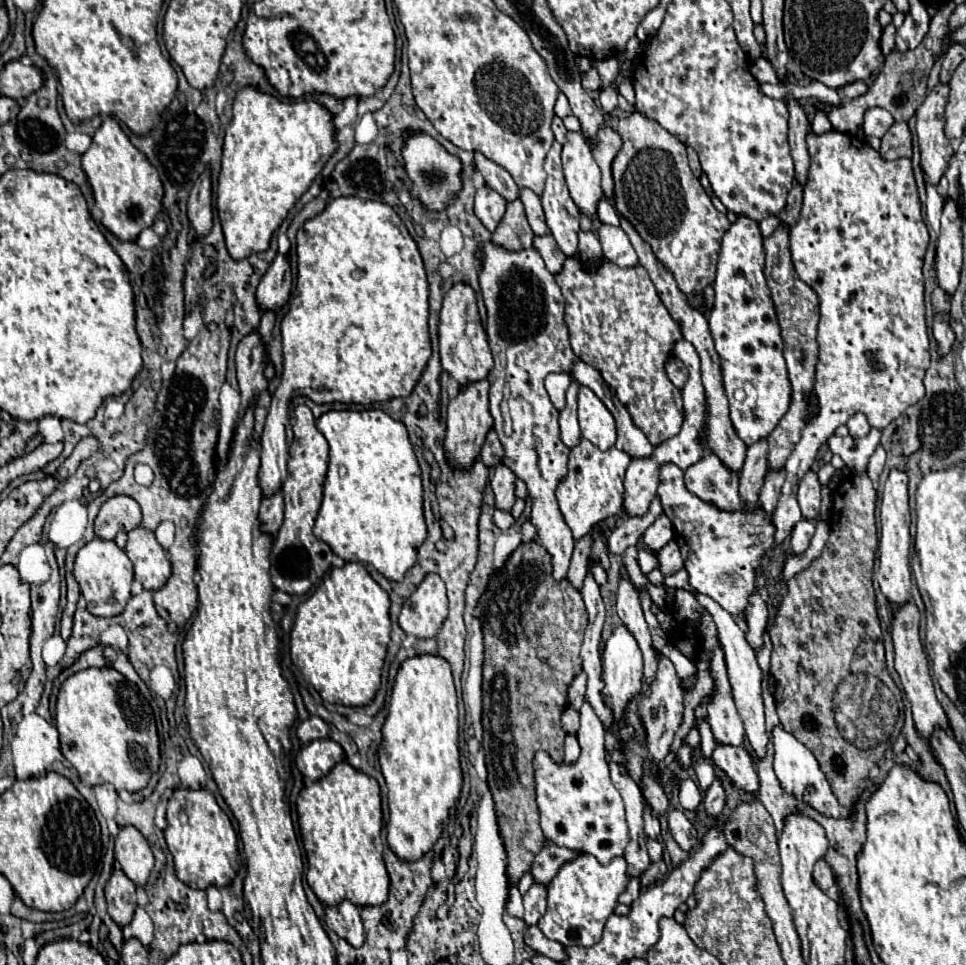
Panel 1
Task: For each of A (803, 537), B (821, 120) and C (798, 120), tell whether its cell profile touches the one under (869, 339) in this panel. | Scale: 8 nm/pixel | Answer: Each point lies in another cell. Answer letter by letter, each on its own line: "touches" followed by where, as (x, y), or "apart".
A: touches (793, 527)
B: touches (820, 134)
C: touches (808, 157)

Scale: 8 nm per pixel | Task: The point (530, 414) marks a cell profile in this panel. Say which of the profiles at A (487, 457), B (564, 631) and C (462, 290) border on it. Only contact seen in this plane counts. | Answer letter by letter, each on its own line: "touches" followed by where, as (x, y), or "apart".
A: touches (500, 443)
B: touches (550, 560)
C: touches (489, 347)

